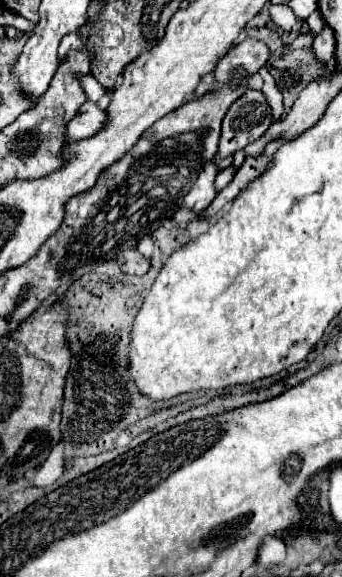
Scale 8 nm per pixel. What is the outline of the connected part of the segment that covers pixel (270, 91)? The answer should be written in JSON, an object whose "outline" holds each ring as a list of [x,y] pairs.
{"outline":[[[267,66],[261,68],[259,70],[259,74],[264,81],[262,88],[263,94],[265,95],[268,104],[272,107],[273,120],[278,120],[281,118],[284,111],[282,93],[278,89],[274,78],[268,71]]]}

